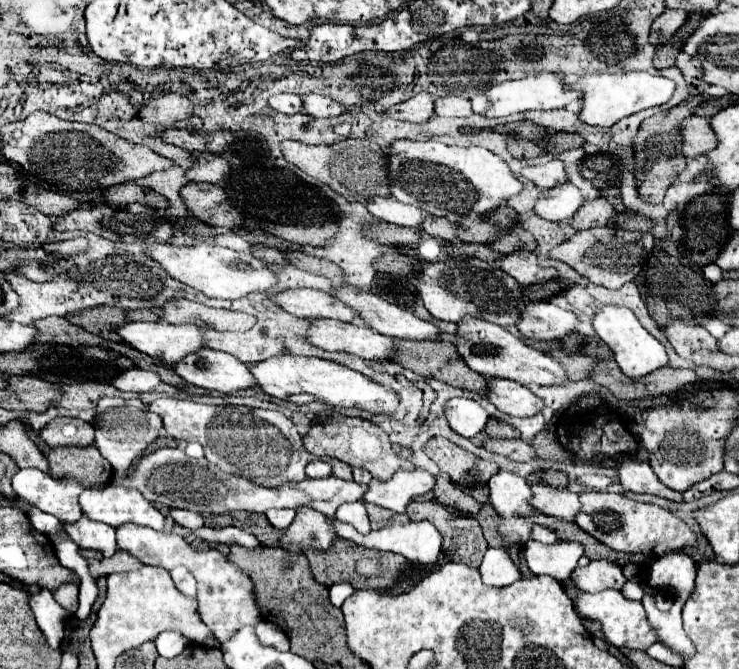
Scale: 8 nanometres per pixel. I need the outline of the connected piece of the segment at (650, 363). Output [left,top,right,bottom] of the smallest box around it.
[592,305,668,377]

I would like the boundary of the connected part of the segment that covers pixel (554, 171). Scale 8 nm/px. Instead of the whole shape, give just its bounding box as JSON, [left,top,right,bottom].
[520,159,566,189]

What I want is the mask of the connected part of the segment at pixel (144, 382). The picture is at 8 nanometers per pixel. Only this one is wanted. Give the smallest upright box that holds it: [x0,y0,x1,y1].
[110,369,160,393]

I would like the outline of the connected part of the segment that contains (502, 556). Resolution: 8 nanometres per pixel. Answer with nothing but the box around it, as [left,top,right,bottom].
[480,549,522,587]

